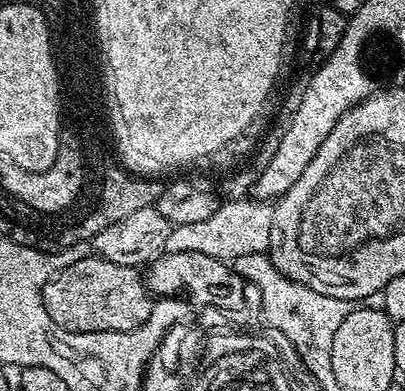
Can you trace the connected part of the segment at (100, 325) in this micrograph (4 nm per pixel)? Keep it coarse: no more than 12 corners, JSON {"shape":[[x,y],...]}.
{"shape":[[86,256],[44,283],[63,330],[129,332],[154,295],[137,267]]}

